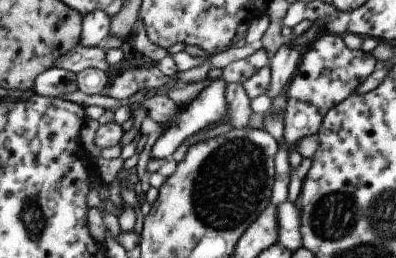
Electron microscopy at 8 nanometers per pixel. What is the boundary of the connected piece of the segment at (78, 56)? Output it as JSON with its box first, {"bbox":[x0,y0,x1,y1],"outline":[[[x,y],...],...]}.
{"bbox":[56,43,109,74],"outline":[[[79,43],[70,52],[58,59],[56,67],[72,71],[74,74],[89,68],[107,71],[109,64],[107,64],[106,52],[107,50],[103,45],[87,47]]]}

